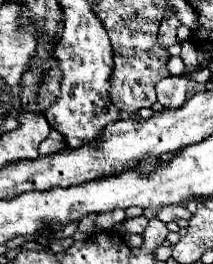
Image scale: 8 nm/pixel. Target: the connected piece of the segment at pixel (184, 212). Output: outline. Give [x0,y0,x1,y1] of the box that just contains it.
[158,205,192,223]

